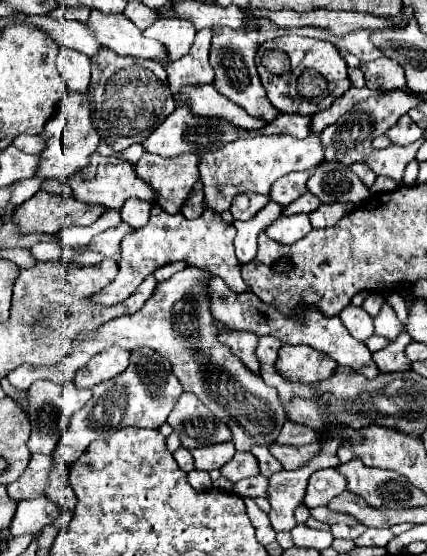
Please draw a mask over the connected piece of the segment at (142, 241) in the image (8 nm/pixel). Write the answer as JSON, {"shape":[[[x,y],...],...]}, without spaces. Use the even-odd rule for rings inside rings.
{"shape":[[[153,205],[149,223],[125,235],[125,239],[121,241],[119,273],[115,281],[109,283],[101,293],[97,293],[93,301],[101,305],[113,305],[125,301],[147,275],[151,275],[155,269],[171,261],[185,261],[187,265],[207,269],[211,275],[221,277],[233,291],[249,291],[239,273],[241,263],[235,257],[233,237],[235,237],[235,227],[225,223],[219,213],[203,213],[201,217],[189,221],[181,213],[169,215],[159,205]]]}

